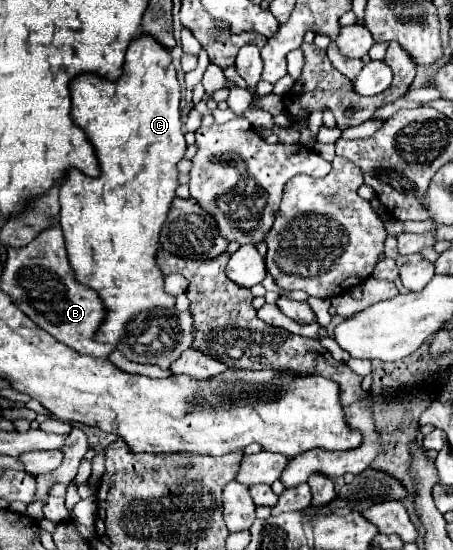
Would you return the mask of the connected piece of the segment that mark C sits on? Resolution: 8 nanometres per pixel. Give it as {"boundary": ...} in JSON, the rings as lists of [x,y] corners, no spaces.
{"boundary":[[[140,36],[136,38],[128,52],[126,52],[126,62],[124,62],[124,72],[120,76],[118,82],[106,82],[104,78],[98,78],[94,74],[84,74],[80,78],[76,78],[72,84],[72,118],[74,122],[78,122],[78,126],[88,134],[90,142],[94,144],[94,150],[96,150],[96,156],[98,156],[98,162],[100,162],[100,178],[88,178],[84,176],[82,172],[78,170],[70,170],[70,176],[66,176],[66,180],[62,182],[62,188],[60,188],[60,228],[64,232],[64,240],[66,240],[66,250],[68,250],[68,262],[70,262],[70,268],[76,276],[76,280],[88,288],[94,288],[98,296],[102,296],[104,300],[104,306],[106,306],[106,318],[102,320],[102,326],[98,328],[98,334],[96,338],[100,342],[108,342],[108,344],[114,344],[116,350],[120,350],[130,362],[138,362],[138,364],[156,364],[160,366],[162,370],[170,368],[170,364],[174,360],[180,358],[180,354],[184,350],[188,350],[192,346],[192,338],[194,338],[194,320],[190,318],[190,312],[178,312],[178,314],[158,314],[162,310],[170,310],[174,312],[174,304],[176,304],[176,298],[172,294],[168,294],[164,290],[164,276],[162,272],[158,270],[158,264],[156,264],[156,254],[160,250],[158,246],[158,238],[160,238],[160,230],[162,230],[162,224],[166,222],[166,214],[170,210],[170,202],[176,198],[176,188],[178,188],[178,162],[184,158],[184,152],[186,152],[186,140],[184,140],[184,132],[182,132],[182,118],[180,118],[180,84],[178,84],[178,78],[176,78],[176,70],[172,66],[172,58],[170,58],[170,52],[166,48],[162,48],[156,40],[152,40],[150,36]]]}

